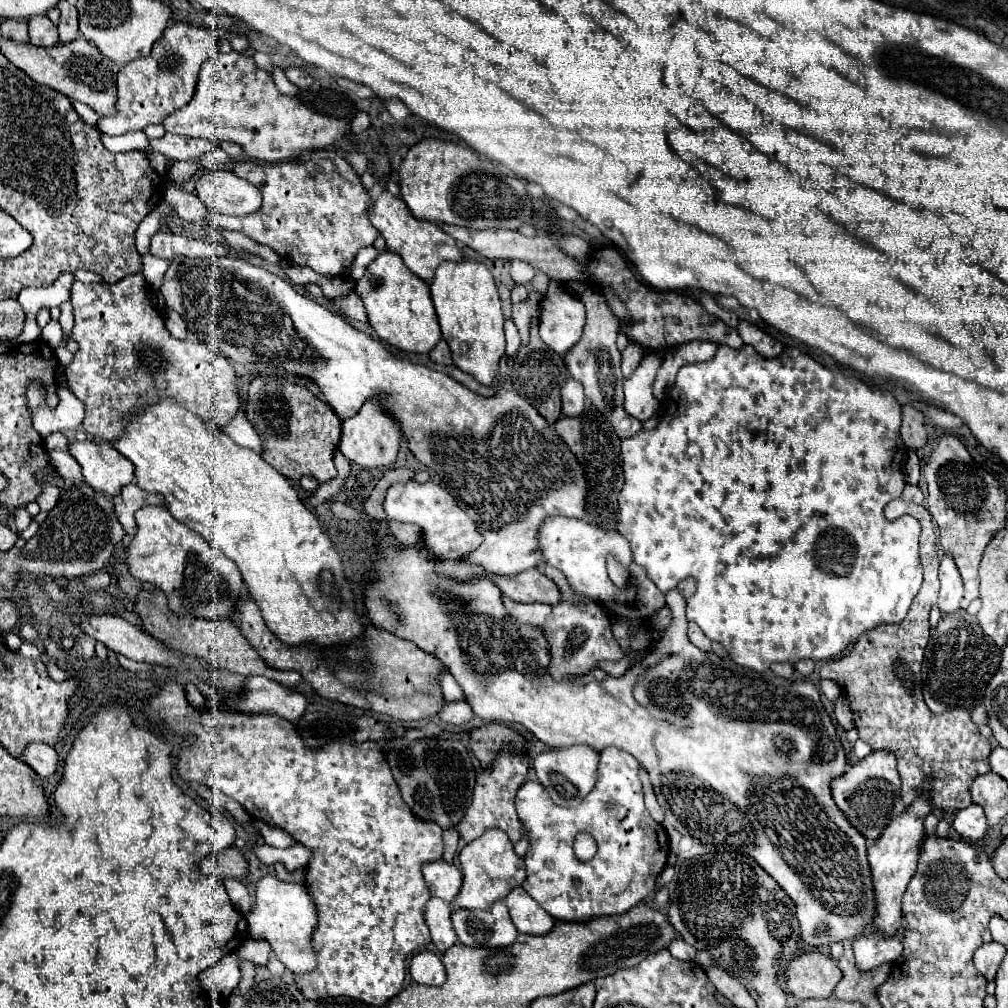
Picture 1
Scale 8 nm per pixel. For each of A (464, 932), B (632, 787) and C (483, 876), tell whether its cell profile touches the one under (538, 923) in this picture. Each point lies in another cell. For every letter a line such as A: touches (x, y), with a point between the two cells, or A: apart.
A: touches (510, 917)
B: touches (538, 903)
C: touches (511, 890)

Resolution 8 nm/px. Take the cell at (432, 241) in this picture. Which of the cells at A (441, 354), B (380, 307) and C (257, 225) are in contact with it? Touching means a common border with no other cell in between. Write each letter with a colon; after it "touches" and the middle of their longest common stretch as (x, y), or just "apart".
A: apart
B: touches (406, 265)
C: touches (370, 219)

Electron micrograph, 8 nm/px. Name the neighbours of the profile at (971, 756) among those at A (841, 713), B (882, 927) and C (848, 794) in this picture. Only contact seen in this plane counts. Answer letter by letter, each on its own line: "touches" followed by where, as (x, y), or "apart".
A: touches (850, 707)
B: touches (914, 800)
C: touches (897, 773)

